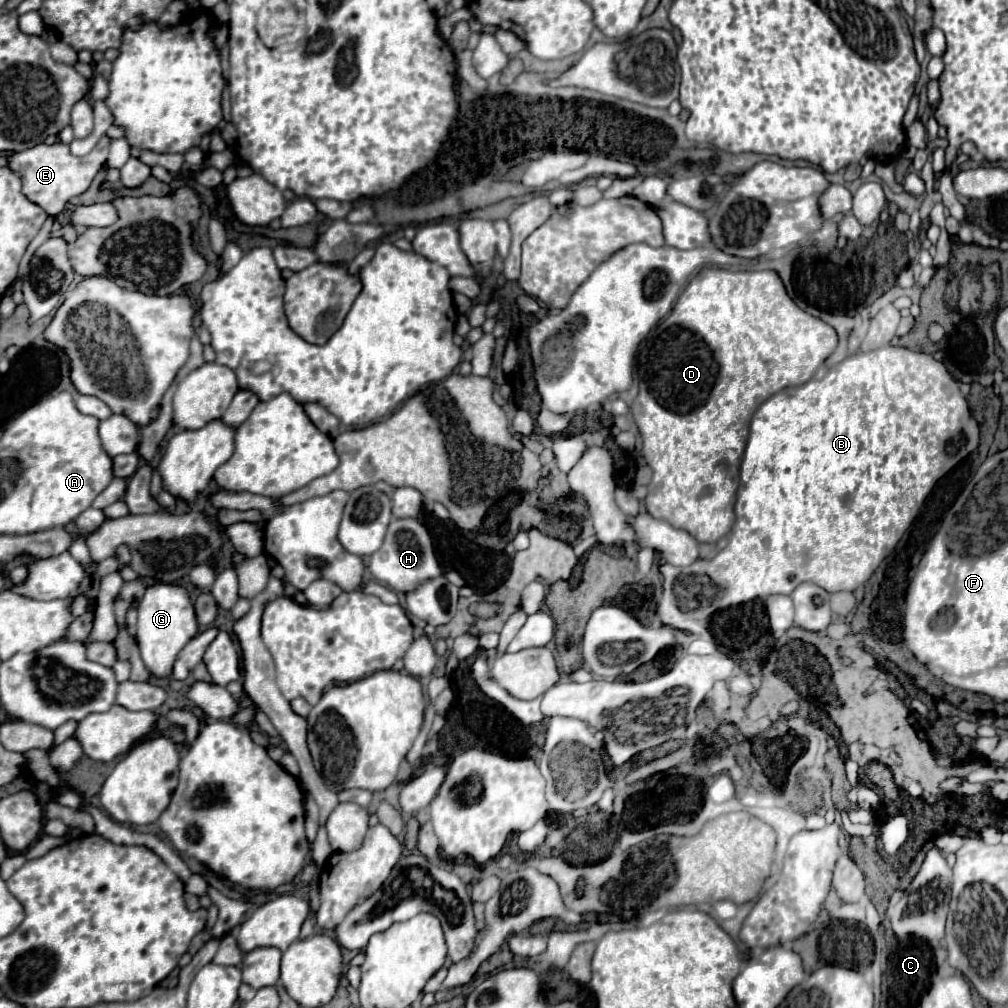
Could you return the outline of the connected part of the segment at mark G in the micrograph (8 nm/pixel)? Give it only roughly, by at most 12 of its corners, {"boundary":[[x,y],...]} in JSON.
{"boundary":[[146,588],[138,648],[154,676],[198,632],[188,590]]}

